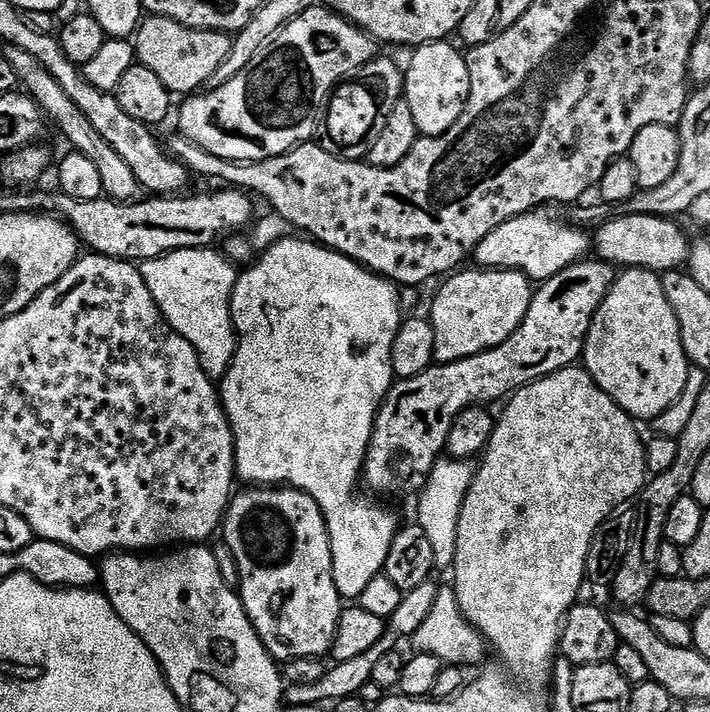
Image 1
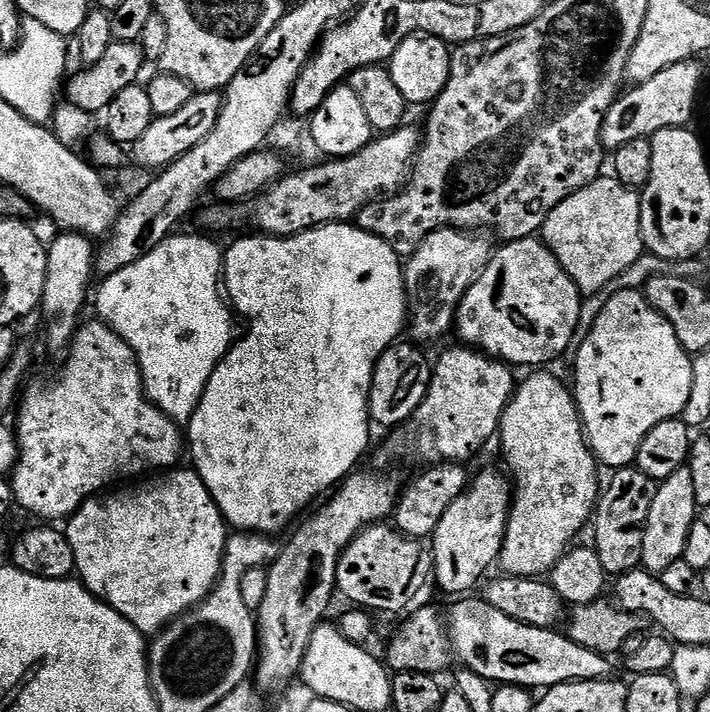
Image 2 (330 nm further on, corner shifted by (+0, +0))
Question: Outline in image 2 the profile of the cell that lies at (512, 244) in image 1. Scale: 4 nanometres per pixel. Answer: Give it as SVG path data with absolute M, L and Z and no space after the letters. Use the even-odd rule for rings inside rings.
M598 178L582 190L570 194L570 198L558 202L558 206L550 210L542 229L544 243L556 255L562 270L570 274L582 294L602 291L611 280L618 279L627 268L634 267L640 255L646 252L640 229L640 192L627 188L615 178L604 179Z

